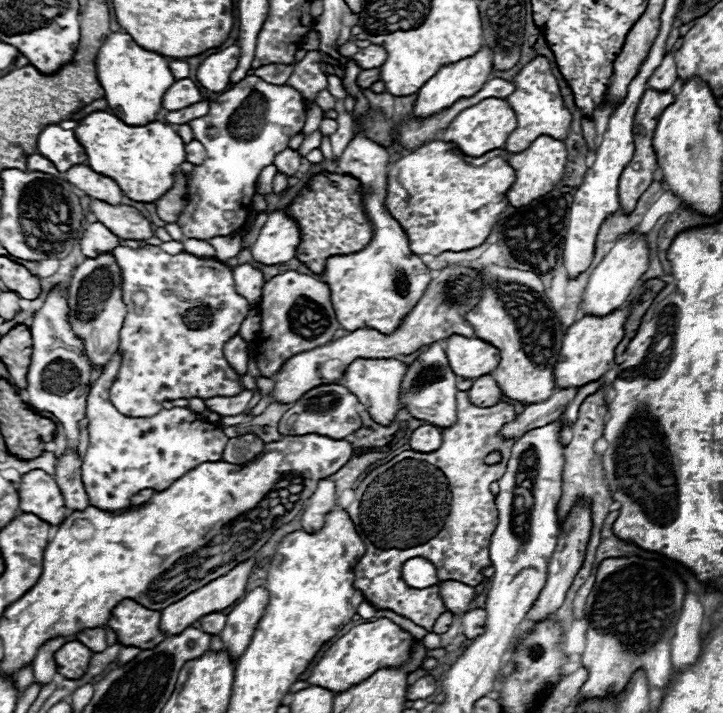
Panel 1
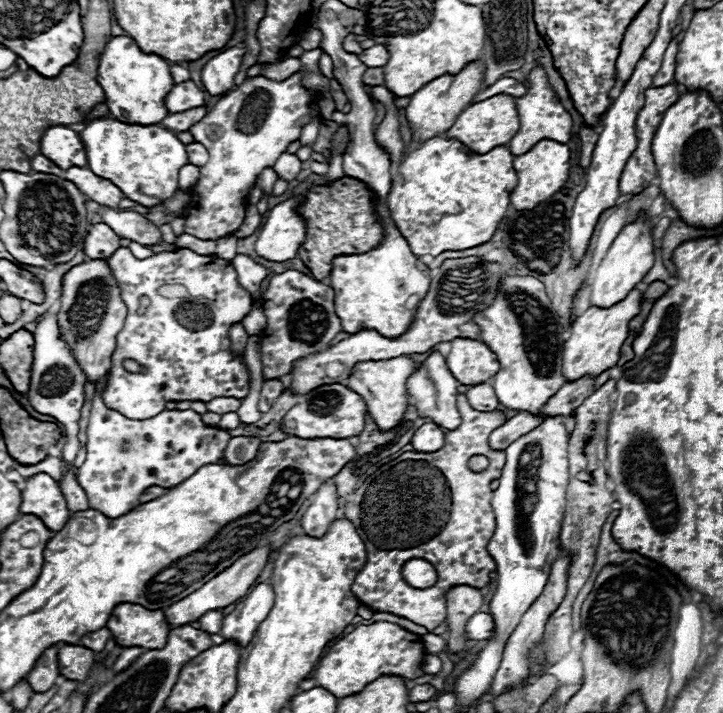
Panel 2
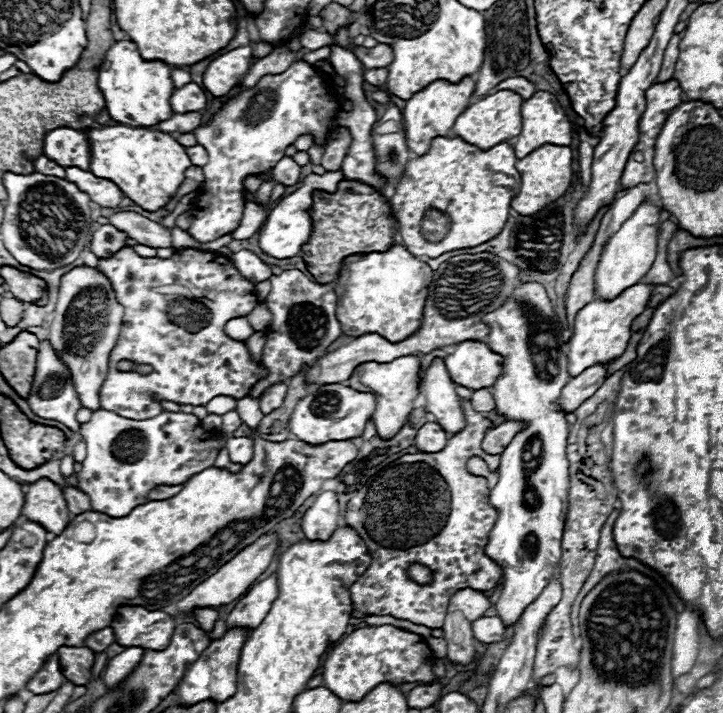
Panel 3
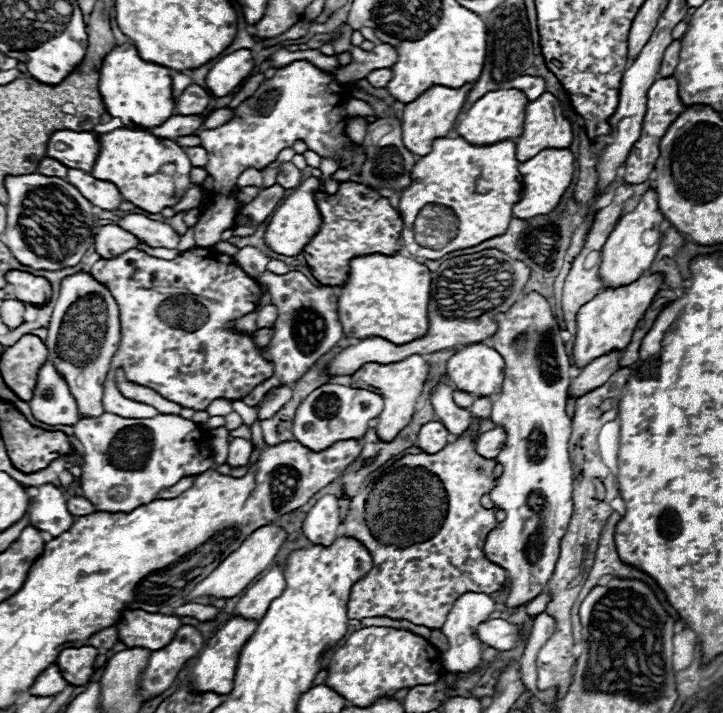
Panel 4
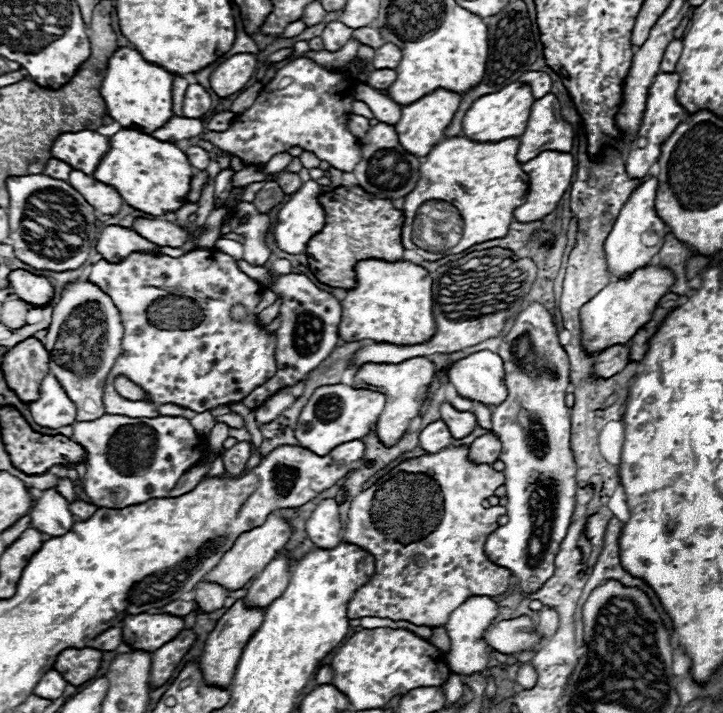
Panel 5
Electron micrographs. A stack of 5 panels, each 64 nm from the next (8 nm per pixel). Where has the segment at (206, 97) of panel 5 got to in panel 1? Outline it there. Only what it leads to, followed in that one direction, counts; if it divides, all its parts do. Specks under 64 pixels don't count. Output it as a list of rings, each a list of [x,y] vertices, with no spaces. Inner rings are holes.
[[[190,78],[184,80],[176,80],[164,94],[162,106],[172,112],[172,110],[182,110],[190,104],[196,104],[202,100],[202,92],[198,90],[196,82],[192,82]]]

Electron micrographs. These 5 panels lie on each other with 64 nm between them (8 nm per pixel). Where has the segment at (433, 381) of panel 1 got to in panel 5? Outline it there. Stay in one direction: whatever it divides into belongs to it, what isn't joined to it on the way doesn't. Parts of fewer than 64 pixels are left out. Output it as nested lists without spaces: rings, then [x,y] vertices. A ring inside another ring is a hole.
[[[448,402],[442,404],[440,408],[440,418],[444,420],[444,424],[448,426],[448,430],[452,430],[452,436],[458,440],[458,438],[464,438],[468,436],[476,426],[478,426],[478,420],[472,412],[460,412],[460,410],[454,410]]]

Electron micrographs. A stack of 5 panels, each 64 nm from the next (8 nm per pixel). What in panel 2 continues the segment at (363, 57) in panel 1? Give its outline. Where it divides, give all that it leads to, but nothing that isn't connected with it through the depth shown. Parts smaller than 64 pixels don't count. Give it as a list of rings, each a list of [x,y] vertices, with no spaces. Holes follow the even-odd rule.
[[[376,44],[376,46],[368,48],[368,50],[362,50],[362,52],[358,54],[358,58],[360,58],[368,68],[382,68],[382,66],[386,66],[390,54],[388,54],[386,46]]]

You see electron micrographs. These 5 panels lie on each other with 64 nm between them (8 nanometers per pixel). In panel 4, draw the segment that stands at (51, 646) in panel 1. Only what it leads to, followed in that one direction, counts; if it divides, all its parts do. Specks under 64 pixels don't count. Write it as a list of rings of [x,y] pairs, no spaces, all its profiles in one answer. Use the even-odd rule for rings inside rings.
[[[52,664],[48,670],[44,670],[44,672],[36,678],[36,682],[30,686],[30,694],[56,696],[56,694],[60,694],[60,690],[64,690],[64,686],[68,686],[68,682],[62,678],[58,666]]]

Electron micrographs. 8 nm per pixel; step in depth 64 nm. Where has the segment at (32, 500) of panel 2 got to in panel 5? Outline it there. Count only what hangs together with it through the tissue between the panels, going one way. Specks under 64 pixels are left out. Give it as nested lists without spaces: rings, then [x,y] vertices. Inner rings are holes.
[[[44,490],[38,502],[30,510],[32,528],[50,534],[50,536],[64,536],[72,530],[76,518],[72,516],[68,502],[56,490]]]

